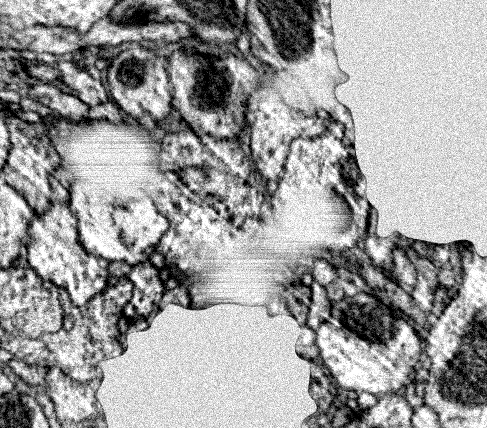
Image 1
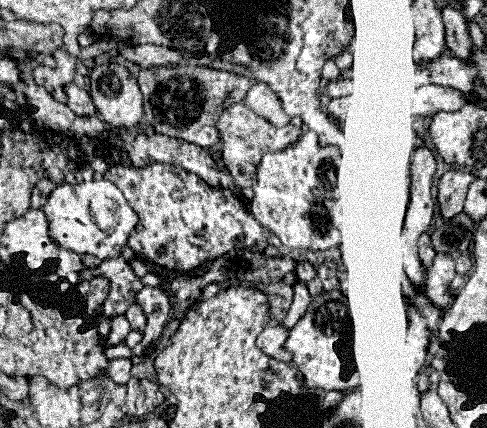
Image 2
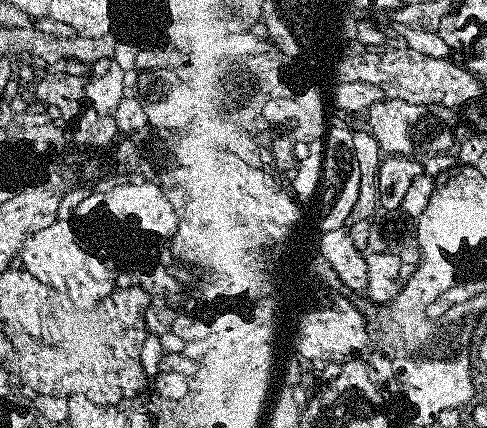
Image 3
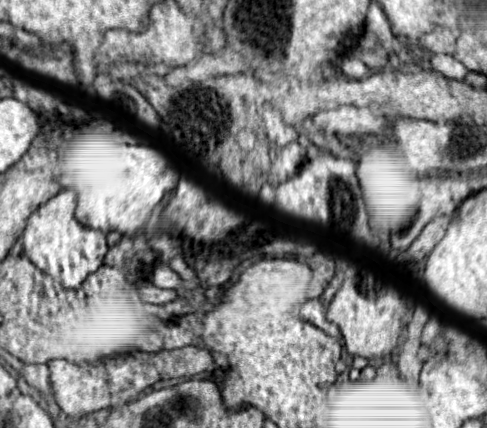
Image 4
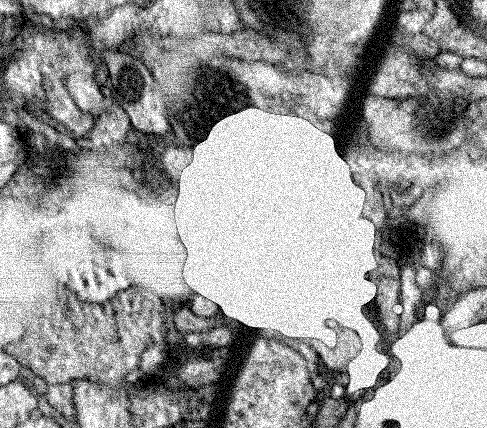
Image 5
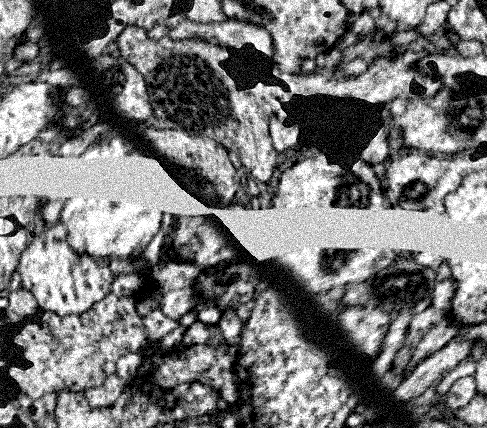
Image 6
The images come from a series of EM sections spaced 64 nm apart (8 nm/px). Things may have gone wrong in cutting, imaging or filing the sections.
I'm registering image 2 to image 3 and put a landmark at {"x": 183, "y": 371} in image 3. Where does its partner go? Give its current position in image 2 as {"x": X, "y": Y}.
{"x": 128, "y": 357}

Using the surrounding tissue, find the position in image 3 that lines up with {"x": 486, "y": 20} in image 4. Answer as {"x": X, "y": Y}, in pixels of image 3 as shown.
{"x": 471, "y": 0}

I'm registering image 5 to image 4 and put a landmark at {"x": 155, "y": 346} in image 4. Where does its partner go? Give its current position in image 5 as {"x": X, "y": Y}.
{"x": 181, "y": 381}

